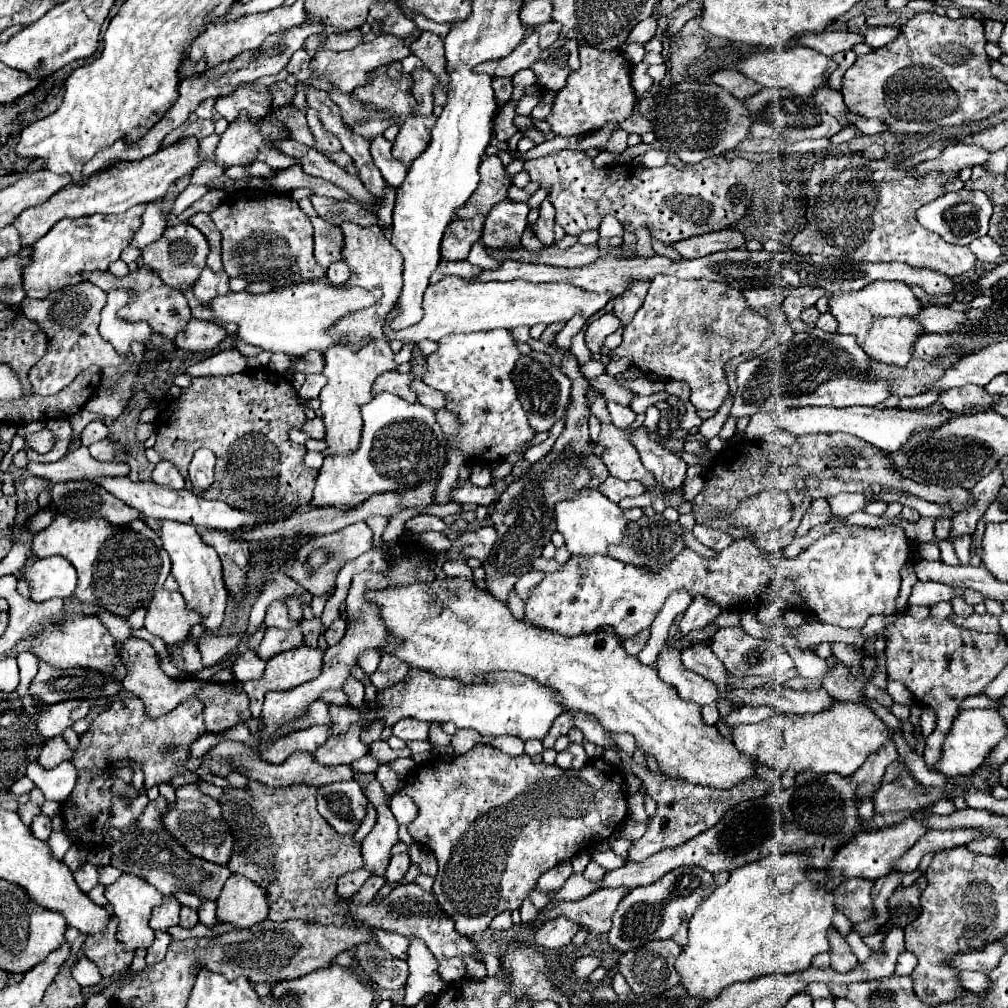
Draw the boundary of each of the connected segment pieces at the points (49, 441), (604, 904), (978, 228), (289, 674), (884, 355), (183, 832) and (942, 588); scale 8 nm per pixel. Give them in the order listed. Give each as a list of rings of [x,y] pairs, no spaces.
[[[40,430],[40,432],[30,433],[26,436],[26,444],[32,450],[36,450],[38,454],[46,454],[52,450],[54,446],[54,434],[52,430]]]
[[[600,888],[598,892],[592,892],[590,896],[570,902],[566,900],[566,904],[558,904],[558,908],[554,908],[554,912],[550,912],[550,916],[546,916],[546,920],[542,920],[542,924],[564,916],[568,920],[574,920],[576,924],[588,928],[590,932],[596,934],[604,934],[610,930],[612,926],[612,914],[616,910],[616,906],[620,904],[620,900],[626,896],[628,888]]]
[[[962,188],[960,192],[948,192],[928,204],[924,204],[922,208],[918,208],[916,216],[924,228],[940,234],[946,242],[964,246],[964,244],[970,244],[972,240],[988,234],[992,202],[988,200],[988,196],[984,192],[972,192],[972,190]]]
[[[300,646],[270,658],[264,676],[260,680],[250,680],[244,684],[244,690],[250,698],[252,716],[254,718],[260,716],[266,692],[292,690],[320,676],[320,670],[322,670],[322,652],[318,648]]]
[[[876,280],[858,292],[834,294],[828,298],[832,316],[838,320],[838,334],[856,336],[858,346],[874,360],[906,366],[912,356],[916,338],[922,334],[922,326],[912,318],[918,314],[922,304],[904,282]]]
[[[188,784],[176,790],[176,806],[170,808],[164,814],[164,828],[194,856],[204,858],[214,864],[228,864],[232,854],[232,832],[228,828],[228,822],[220,816],[220,804],[204,796],[198,786]]]
[[[916,582],[912,588],[912,594],[908,598],[908,604],[916,606],[934,606],[942,600],[952,600],[954,588],[940,582]]]

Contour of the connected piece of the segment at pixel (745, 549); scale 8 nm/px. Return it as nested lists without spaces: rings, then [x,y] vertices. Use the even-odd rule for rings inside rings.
[[[896,524],[884,528],[838,526],[820,540],[816,540],[814,546],[808,546],[794,560],[777,560],[776,566],[766,559],[766,555],[762,554],[762,550],[758,550],[754,540],[750,538],[736,540],[732,546],[718,552],[714,560],[704,560],[690,548],[684,548],[674,558],[674,562],[670,562],[660,572],[650,572],[646,568],[622,564],[610,556],[590,556],[590,560],[582,560],[582,556],[570,556],[562,572],[554,572],[554,576],[546,576],[540,584],[530,588],[530,596],[524,602],[524,622],[536,628],[548,628],[550,632],[558,634],[590,634],[610,626],[622,640],[628,640],[630,636],[636,636],[640,630],[650,628],[658,610],[664,606],[666,596],[672,590],[686,590],[692,596],[708,596],[714,602],[718,602],[724,610],[732,612],[768,606],[774,598],[782,598],[784,602],[810,612],[820,622],[840,628],[862,628],[872,614],[896,614],[896,598],[900,592],[900,568],[906,560],[910,560],[910,542],[904,530]]]

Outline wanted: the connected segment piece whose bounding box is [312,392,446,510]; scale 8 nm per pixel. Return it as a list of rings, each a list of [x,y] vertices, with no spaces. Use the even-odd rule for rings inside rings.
[[[378,394],[362,406],[362,444],[352,456],[330,456],[316,478],[312,506],[356,508],[372,494],[418,488],[440,474],[446,464],[444,432],[436,424],[434,410],[406,402],[394,394]]]

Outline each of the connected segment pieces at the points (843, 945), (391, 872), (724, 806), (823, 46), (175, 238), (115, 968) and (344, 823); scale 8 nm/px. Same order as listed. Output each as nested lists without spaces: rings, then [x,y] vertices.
[[[830,928],[828,932],[828,940],[830,940],[830,958],[832,958],[832,968],[840,974],[844,972],[850,972],[856,964],[858,964],[858,958],[854,956],[854,952],[850,950],[848,942],[844,940],[844,936],[836,930],[836,928]]]
[[[398,854],[398,856],[392,856],[392,862],[386,870],[386,882],[388,884],[394,884],[394,882],[400,882],[406,874],[410,866],[410,856],[408,854]]]
[[[620,750],[620,756],[622,756],[622,762],[632,766],[634,774],[644,782],[646,794],[652,796],[658,804],[656,814],[648,822],[646,834],[640,840],[632,842],[630,854],[628,854],[630,860],[626,860],[626,862],[642,862],[642,860],[646,860],[648,856],[652,856],[660,850],[676,848],[676,846],[688,842],[690,838],[702,834],[704,830],[712,828],[732,806],[736,806],[744,800],[760,798],[760,796],[770,792],[770,782],[766,782],[762,778],[748,778],[732,790],[714,790],[714,788],[706,788],[706,786],[694,786],[694,784],[686,784],[684,780],[676,780],[676,778],[672,778],[664,772],[652,772],[648,768],[642,768],[642,766],[634,764],[632,756],[628,756],[622,750]]]
[[[824,30],[820,34],[804,34],[798,38],[798,44],[806,48],[814,48],[816,52],[822,52],[824,56],[834,56],[838,52],[852,50],[852,46],[858,42],[864,42],[862,34],[830,32],[830,30]]]
[[[172,224],[164,230],[162,238],[152,242],[142,250],[142,260],[144,264],[154,270],[164,284],[176,290],[188,290],[196,284],[200,272],[206,268],[206,256],[210,252],[206,236],[194,228],[192,224]]]
[[[112,916],[110,924],[106,926],[106,932],[102,932],[102,936],[88,936],[82,948],[86,952],[86,958],[98,966],[104,978],[112,978],[126,972],[134,956],[134,952],[126,952],[122,944],[116,942],[116,924],[118,918]]]
[[[356,780],[334,782],[318,788],[318,812],[338,832],[356,832],[366,816],[366,796]]]

